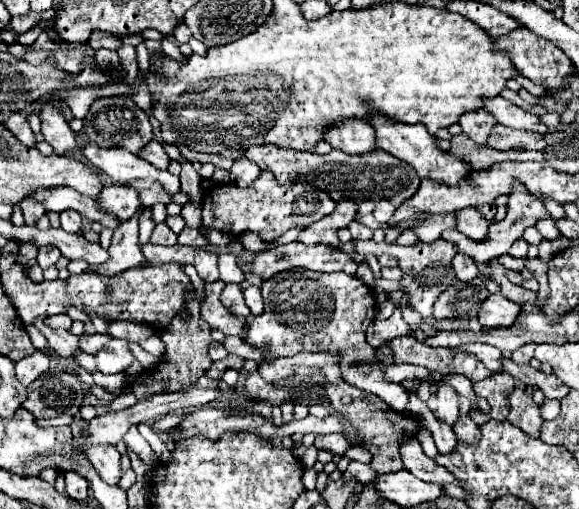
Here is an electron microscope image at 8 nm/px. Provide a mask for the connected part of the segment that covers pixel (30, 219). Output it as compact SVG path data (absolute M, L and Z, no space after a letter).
M22 199L22 201L18 203L18 207L20 207L22 213L24 213L26 225L36 225L36 221L46 213L46 209L42 207L42 203L34 203L32 199Z

